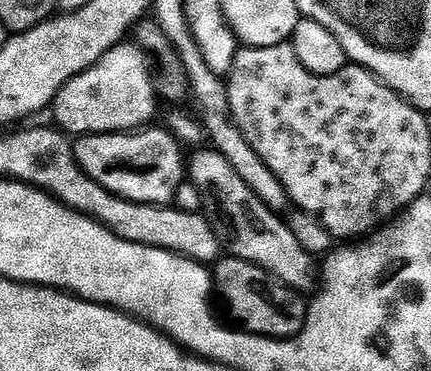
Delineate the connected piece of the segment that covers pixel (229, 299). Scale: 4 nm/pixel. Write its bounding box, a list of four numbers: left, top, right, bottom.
[213,258,308,340]

